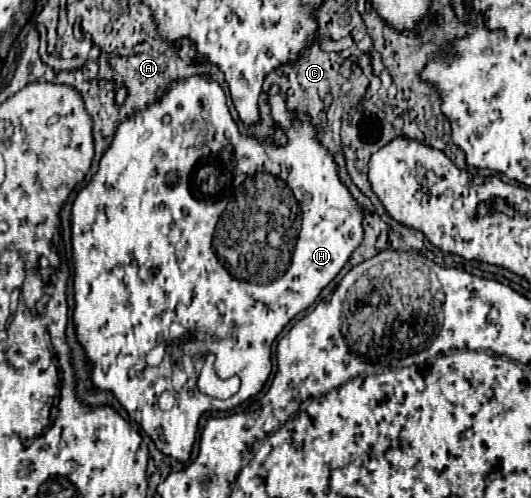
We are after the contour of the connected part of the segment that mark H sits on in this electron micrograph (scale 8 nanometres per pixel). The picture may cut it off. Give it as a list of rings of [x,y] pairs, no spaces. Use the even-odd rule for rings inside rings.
[[[192,75],[192,77],[186,77],[186,79],[176,79],[176,81],[172,81],[172,83],[170,83],[170,85],[168,85],[168,89],[166,89],[166,91],[164,91],[164,93],[162,93],[162,97],[158,97],[158,99],[156,99],[156,101],[154,101],[154,103],[150,103],[150,105],[146,105],[146,107],[142,107],[142,109],[138,109],[138,111],[136,111],[136,113],[134,113],[134,115],[130,115],[130,117],[126,117],[126,119],[124,119],[124,121],[122,121],[122,123],[120,123],[120,125],[118,125],[118,129],[116,129],[116,133],[114,133],[114,137],[112,137],[112,141],[110,141],[110,145],[108,145],[108,149],[106,149],[106,153],[104,153],[104,155],[102,155],[102,159],[100,159],[100,167],[98,167],[98,171],[96,171],[96,175],[94,175],[94,177],[92,177],[92,181],[90,181],[90,183],[88,183],[88,185],[86,185],[86,187],[84,187],[84,189],[82,189],[82,191],[80,191],[80,193],[78,193],[78,195],[76,195],[76,199],[74,199],[74,205],[72,205],[72,259],[74,259],[74,297],[76,297],[76,309],[74,309],[74,327],[76,327],[76,339],[78,339],[78,343],[80,343],[80,345],[82,345],[82,349],[84,349],[84,353],[86,353],[86,359],[88,359],[88,363],[90,363],[90,365],[92,365],[92,371],[90,371],[90,383],[92,383],[92,389],[94,389],[94,391],[110,391],[110,393],[112,393],[112,395],[114,395],[114,397],[116,397],[116,399],[118,399],[118,403],[120,403],[120,405],[122,405],[122,407],[124,407],[124,409],[126,409],[126,411],[128,411],[128,415],[130,415],[130,419],[134,419],[134,421],[136,421],[136,423],[138,423],[138,425],[140,425],[140,427],[142,427],[142,429],[144,429],[144,431],[146,431],[146,435],[148,435],[148,437],[150,437],[150,439],[152,439],[152,441],[154,441],[154,445],[156,445],[156,447],[158,447],[158,449],[160,449],[160,451],[162,451],[162,453],[164,453],[164,455],[168,455],[168,457],[172,457],[172,459],[176,459],[176,461],[180,461],[180,463],[186,463],[186,461],[188,461],[188,459],[190,459],[190,451],[192,451],[192,445],[194,445],[194,435],[196,435],[196,423],[198,423],[198,421],[200,421],[200,417],[202,417],[202,415],[204,415],[204,413],[208,413],[208,411],[213,411],[213,410],[218,410],[218,411],[228,411],[228,410],[231,410],[231,409],[233,409],[233,408],[235,408],[235,407],[236,407],[236,405],[240,405],[240,403],[242,403],[242,401],[246,401],[246,399],[248,399],[248,397],[252,397],[252,395],[256,395],[256,393],[260,393],[260,391],[262,391],[262,387],[264,387],[264,383],[266,383],[266,379],[268,379],[268,375],[270,375],[270,369],[272,369],[272,363],[270,363],[270,349],[272,349],[272,343],[274,343],[274,339],[276,339],[276,337],[278,337],[278,335],[280,335],[280,331],[282,331],[282,329],[284,329],[284,327],[286,327],[286,325],[288,325],[288,321],[290,321],[290,319],[292,319],[292,317],[296,317],[296,315],[298,315],[298,313],[300,313],[300,311],[304,311],[304,309],[306,309],[306,307],[308,307],[308,305],[312,305],[312,303],[314,303],[314,301],[316,301],[316,297],[318,297],[318,295],[320,295],[320,291],[322,291],[322,289],[324,289],[324,287],[326,287],[326,285],[328,285],[328,283],[330,283],[330,281],[332,281],[332,279],[334,279],[334,277],[336,277],[336,275],[338,275],[338,273],[340,273],[340,269],[342,269],[342,268],[343,268],[343,267],[344,267],[344,265],[345,265],[345,264],[346,264],[346,263],[347,263],[347,261],[348,261],[348,260],[349,260],[349,258],[350,258],[350,256],[351,256],[351,255],[352,255],[352,253],[353,253],[353,252],[354,252],[354,250],[355,250],[355,249],[356,249],[356,248],[357,248],[357,247],[358,247],[358,246],[359,246],[359,245],[360,245],[360,244],[361,244],[361,243],[362,243],[362,239],[364,239],[364,227],[362,227],[362,219],[364,219],[364,209],[362,209],[362,207],[360,207],[360,205],[358,205],[358,201],[356,201],[356,199],[354,199],[354,197],[352,197],[352,193],[350,193],[350,191],[348,191],[348,187],[346,187],[346,185],[344,185],[344,183],[342,183],[342,181],[340,181],[340,179],[338,179],[338,167],[336,167],[336,161],[334,161],[334,157],[332,157],[332,155],[330,155],[330,151],[328,151],[328,149],[326,149],[326,147],[324,147],[324,145],[322,145],[322,143],[320,143],[320,139],[318,139],[318,129],[316,129],[316,123],[314,123],[314,121],[312,121],[312,119],[310,119],[310,115],[308,115],[308,113],[302,113],[302,111],[292,111],[292,109],[288,109],[288,105],[286,105],[286,103],[288,103],[288,101],[286,101],[286,95],[282,95],[282,89],[280,89],[280,87],[278,87],[278,85],[272,85],[272,87],[270,87],[270,91],[268,91],[268,105],[270,105],[270,117],[272,117],[272,121],[274,121],[274,127],[276,127],[276,129],[280,129],[280,131],[284,131],[284,133],[288,133],[288,143],[286,143],[286,145],[276,145],[276,143],[274,143],[274,137],[272,137],[272,135],[268,135],[268,137],[264,137],[264,139],[256,139],[256,137],[252,137],[252,135],[242,135],[242,133],[240,133],[240,129],[238,129],[238,125],[236,125],[236,123],[234,123],[234,121],[232,121],[232,115],[230,115],[230,111],[229,111],[229,108],[228,108],[228,105],[226,105],[226,95],[224,95],[224,91],[222,91],[222,87],[220,87],[220,85],[218,85],[218,83],[216,83],[216,81],[214,81],[214,79],[210,79],[210,77],[208,77],[208,75]],[[230,191],[234,191],[234,199],[236,199],[236,203],[238,203],[238,205],[236,205],[236,209],[234,209],[234,219],[238,219],[238,221],[240,221],[240,223],[242,223],[242,225],[240,225],[240,227],[216,227],[216,225],[218,225],[218,221],[219,221],[219,219],[220,219],[220,218],[221,218],[221,216],[222,216],[222,214],[223,214],[223,212],[224,212],[224,211],[225,211],[225,208],[226,208],[226,199],[230,199]],[[294,217],[300,217],[300,233],[298,233],[298,239],[296,239],[296,247],[294,247]],[[170,323],[180,323],[180,325],[184,325],[184,327],[196,327],[196,331],[204,331],[204,333],[208,333],[208,335],[210,335],[210,339],[212,339],[212,347],[210,347],[210,349],[212,349],[212,353],[214,353],[214,355],[216,355],[216,361],[214,361],[214,369],[216,369],[216,375],[218,375],[218,377],[220,377],[220,379],[230,379],[230,377],[234,377],[234,375],[238,375],[238,373],[240,373],[240,375],[238,375],[238,377],[240,377],[240,381],[242,381],[242,385],[240,385],[240,391],[238,391],[238,395],[234,395],[234,397],[230,397],[230,399],[228,399],[228,401],[220,401],[220,399],[215,399],[215,398],[214,398],[214,397],[209,397],[209,396],[208,396],[208,395],[202,395],[202,393],[200,393],[200,391],[198,391],[198,389],[196,389],[196,387],[192,387],[192,385],[186,385],[186,387],[184,387],[184,391],[182,391],[182,393],[180,393],[180,395],[178,395],[178,393],[174,393],[174,389],[172,389],[172,381],[170,381],[170,371],[166,371],[166,361],[164,361],[164,363],[162,363],[162,365],[160,365],[160,367],[148,367],[148,363],[146,363],[146,355],[148,355],[148,353],[150,353],[150,351],[152,351],[152,349],[154,349],[154,347],[156,347],[156,345],[158,345],[158,339],[162,339],[162,337],[164,337],[164,333],[168,333],[168,327],[170,327]],[[162,391],[172,391],[172,393],[174,393],[174,395],[176,395],[176,403],[178,403],[178,405],[174,405],[174,409],[170,409],[170,411],[158,411],[158,397],[160,397],[160,393],[162,393]]]

